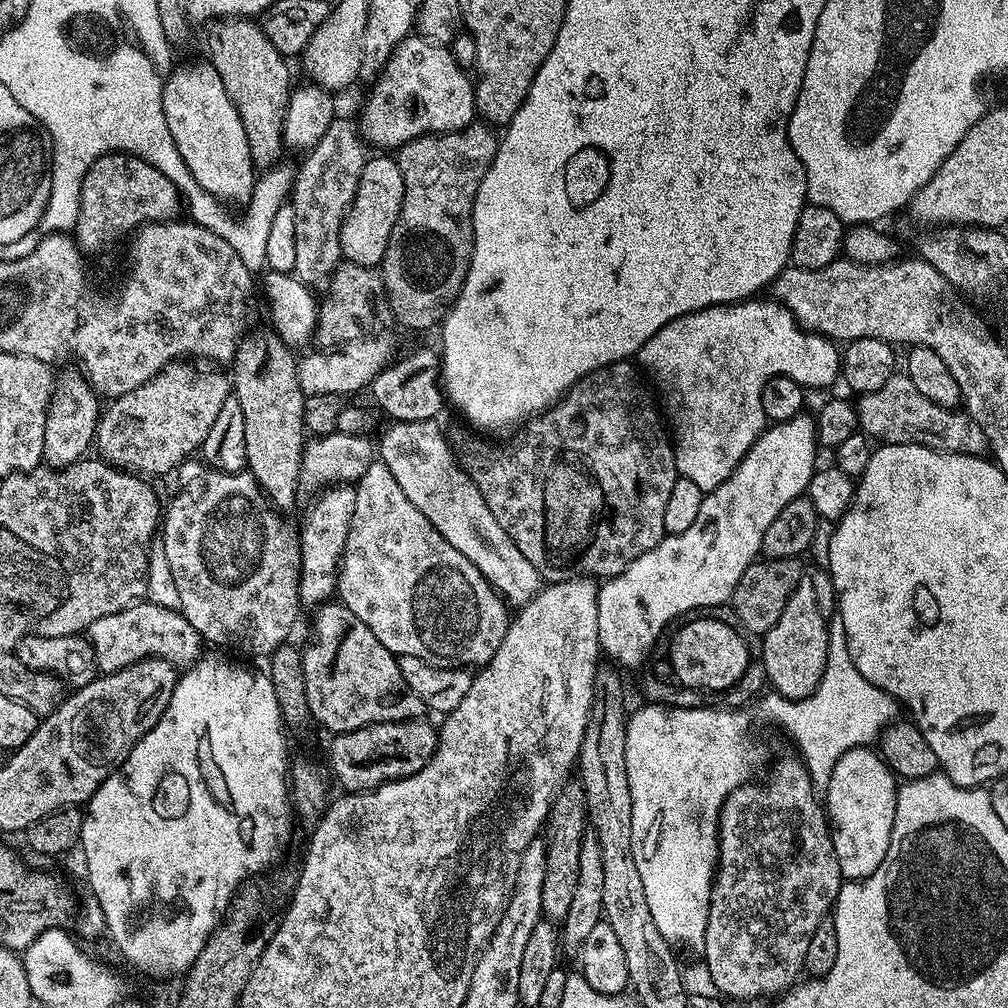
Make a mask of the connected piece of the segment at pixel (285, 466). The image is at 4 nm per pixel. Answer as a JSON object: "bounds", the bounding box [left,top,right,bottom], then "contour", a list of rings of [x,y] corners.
{"bounds":[234,330,306,510],"contour":[[[272,330],[249,331],[236,346],[234,361],[234,394],[242,402],[242,419],[246,422],[246,468],[256,479],[256,485],[277,510],[292,508],[296,504],[296,490],[302,484],[302,461],[306,431],[303,424],[304,391],[298,386],[296,377],[297,357],[293,349],[279,339]]]}

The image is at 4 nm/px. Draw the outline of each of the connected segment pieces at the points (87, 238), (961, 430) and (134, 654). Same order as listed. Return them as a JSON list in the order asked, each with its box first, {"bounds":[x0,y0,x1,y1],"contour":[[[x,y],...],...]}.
[{"bounds":[74,154,182,254],"contour":[[[129,154],[97,155],[82,181],[80,200],[74,239],[88,254],[135,233],[149,222],[171,221],[179,217],[176,215],[180,208],[182,212],[182,192],[172,179],[152,164]]]},{"bounds":[856,374,988,456],"contour":[[[897,374],[882,390],[865,392],[856,404],[856,418],[861,433],[886,444],[921,444],[935,452],[961,452],[967,456],[984,456],[988,440],[980,424],[963,411],[938,406],[926,394],[918,394],[907,374]]]},{"bounds":[90,602,202,668],"contour":[[[137,602],[121,612],[98,618],[90,626],[90,639],[92,649],[100,651],[100,663],[104,668],[117,668],[128,660],[144,660],[147,656],[157,656],[177,666],[191,666],[202,656],[202,637],[190,626],[184,613],[151,602]]]}]

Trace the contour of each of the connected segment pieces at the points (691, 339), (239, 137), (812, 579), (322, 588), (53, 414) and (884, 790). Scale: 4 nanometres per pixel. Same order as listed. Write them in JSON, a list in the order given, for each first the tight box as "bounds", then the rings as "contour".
[{"bounds":[638,298,842,494],"contour":[[[749,298],[735,304],[718,304],[714,308],[703,308],[700,312],[691,312],[685,316],[679,316],[674,322],[662,326],[662,330],[658,330],[658,334],[654,334],[654,338],[650,338],[646,341],[646,343],[640,347],[638,353],[638,361],[640,360],[641,364],[639,364],[639,367],[643,369],[646,376],[646,371],[648,371],[649,377],[647,376],[647,379],[649,381],[652,379],[653,382],[656,383],[656,388],[660,391],[660,396],[664,399],[664,404],[668,407],[669,414],[672,415],[672,428],[670,424],[670,432],[674,437],[676,471],[683,479],[694,482],[694,486],[698,486],[706,494],[713,492],[715,488],[722,486],[722,482],[726,482],[726,478],[730,478],[732,471],[739,466],[744,455],[754,446],[754,442],[760,437],[761,432],[764,431],[766,427],[766,417],[760,405],[760,395],[768,380],[775,376],[785,376],[800,384],[803,389],[811,390],[811,388],[828,388],[835,380],[839,381],[842,376],[841,349],[837,347],[829,337],[816,330],[801,328],[799,322],[792,316],[792,313],[775,299],[760,299],[764,298]]]},{"bounds":[162,62,258,205],"contour":[[[204,62],[184,64],[175,72],[176,69],[164,81],[162,110],[182,162],[202,190],[229,205],[246,205],[258,176],[252,173],[254,161],[242,118],[238,118],[238,110],[230,102],[218,70],[210,62]]]},{"bounds":[763,567,838,700],"contour":[[[809,567],[798,582],[794,594],[786,602],[786,610],[782,610],[782,618],[769,632],[763,633],[764,640],[764,672],[773,684],[775,691],[787,700],[801,700],[820,687],[820,679],[824,677],[828,661],[828,625],[834,619],[838,608],[838,593],[832,578],[823,567]]]},{"bounds":[299,482,355,606],"contour":[[[337,482],[325,487],[324,492],[312,504],[304,529],[299,529],[300,541],[300,602],[301,605],[319,606],[336,592],[336,578],[340,558],[344,554],[344,543],[354,510],[355,487],[348,482]]]},{"bounds":[43,371,102,470],"contour":[[[83,371],[64,372],[55,377],[52,401],[46,412],[46,434],[44,435],[43,463],[57,470],[69,468],[89,455],[96,434],[96,423],[102,415],[102,400],[88,384]]]},{"bounds":[826,747,898,880],"contour":[[[871,747],[851,748],[838,758],[832,768],[832,773],[826,785],[828,804],[826,800],[826,815],[831,824],[832,845],[838,858],[840,875],[844,880],[865,880],[886,858],[886,850],[890,850],[890,838],[894,830],[894,814],[896,813],[896,794],[898,777],[879,751]]]}]

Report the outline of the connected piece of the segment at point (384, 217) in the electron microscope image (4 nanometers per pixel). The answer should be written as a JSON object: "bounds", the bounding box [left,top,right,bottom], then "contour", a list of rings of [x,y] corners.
{"bounds":[340,154,404,268],"contour":[[[388,154],[368,158],[358,179],[357,192],[341,223],[340,254],[349,264],[363,268],[376,268],[386,254],[394,222],[400,213],[404,197],[404,179],[399,163]]]}

